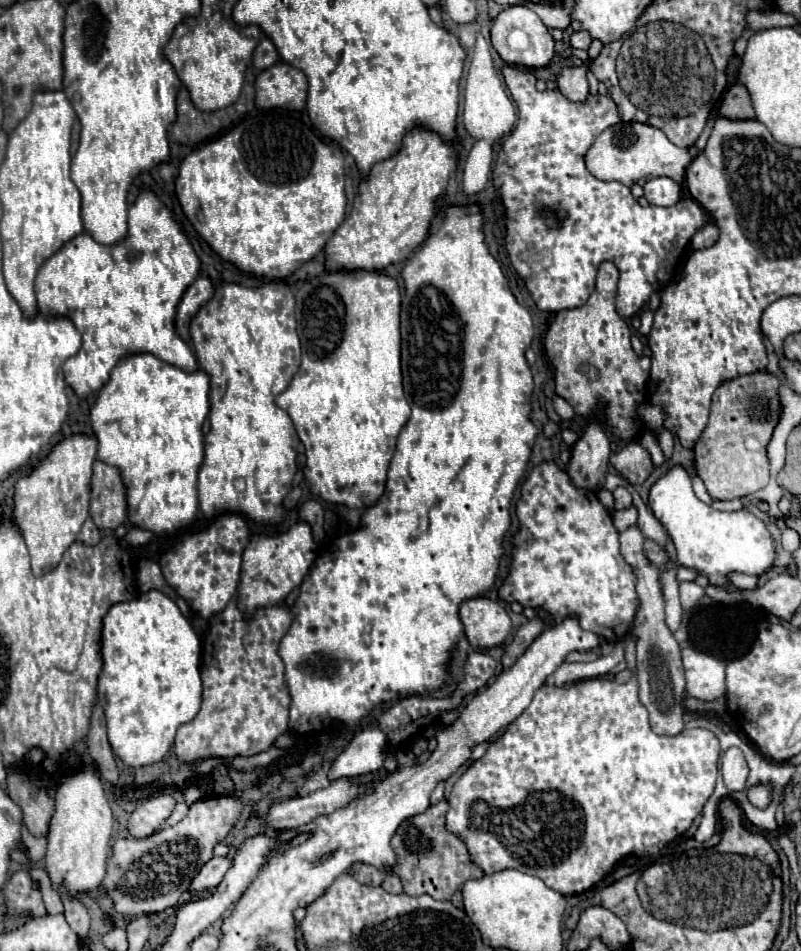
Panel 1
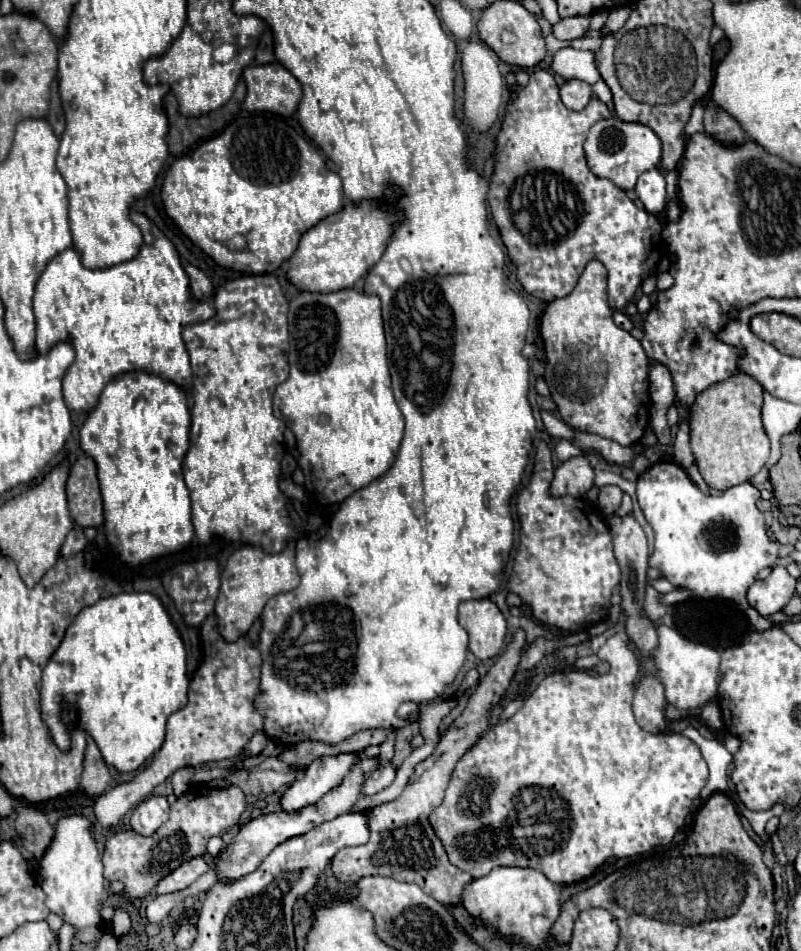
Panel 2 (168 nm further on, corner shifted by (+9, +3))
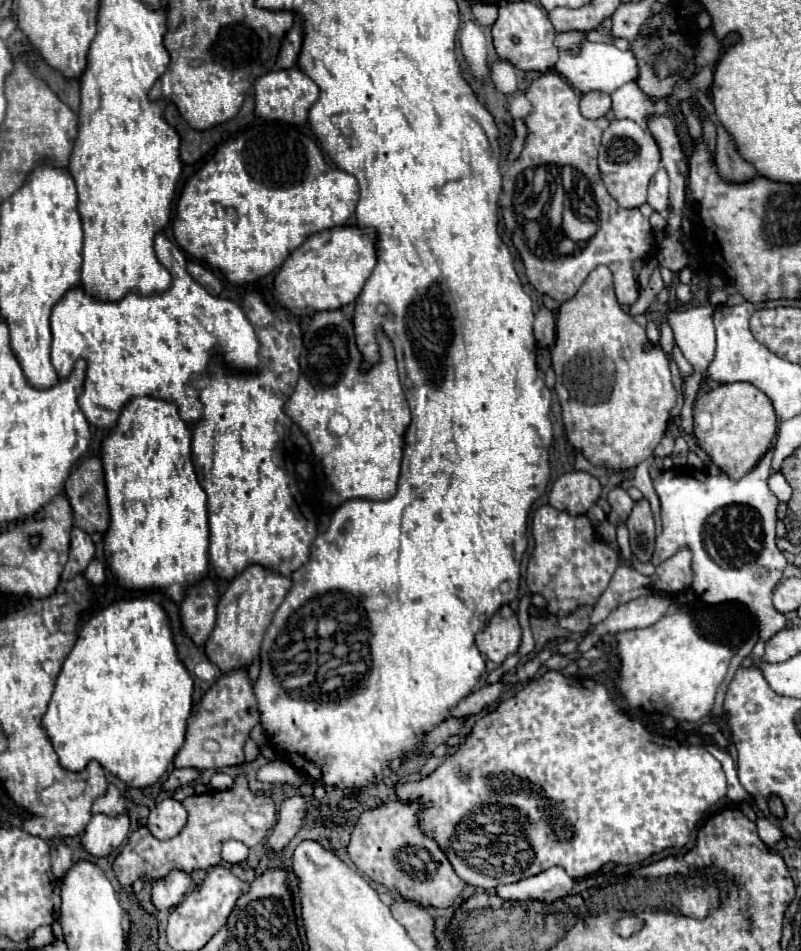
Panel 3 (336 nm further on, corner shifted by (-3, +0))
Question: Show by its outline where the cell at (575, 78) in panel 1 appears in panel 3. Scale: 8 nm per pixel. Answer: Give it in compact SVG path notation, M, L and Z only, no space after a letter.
M591 91L581 97L581 115L587 119L605 117L611 109L611 97L601 91Z

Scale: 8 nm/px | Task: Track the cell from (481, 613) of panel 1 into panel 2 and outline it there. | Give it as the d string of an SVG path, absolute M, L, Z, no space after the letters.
M489 598L461 602L459 622L469 634L469 650L479 660L487 660L501 650L507 624L499 608Z

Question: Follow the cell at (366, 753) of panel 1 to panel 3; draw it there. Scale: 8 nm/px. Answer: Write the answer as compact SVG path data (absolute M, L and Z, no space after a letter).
M295 795L291 799L285 799L279 811L279 821L273 827L271 835L267 837L267 851L283 851L287 847L287 843L291 841L291 837L301 829L305 813L309 809L309 799L303 795Z

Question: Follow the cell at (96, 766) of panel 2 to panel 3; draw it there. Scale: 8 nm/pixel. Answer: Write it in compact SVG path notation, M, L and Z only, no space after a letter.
M109 785L107 793L93 803L93 813L103 813L111 817L125 813L125 799L115 785Z

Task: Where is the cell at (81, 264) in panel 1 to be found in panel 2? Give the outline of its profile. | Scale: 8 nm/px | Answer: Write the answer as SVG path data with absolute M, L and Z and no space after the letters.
M131 212L131 222L143 234L143 246L133 260L91 270L83 266L75 248L67 248L49 260L35 284L35 344L39 352L61 340L73 344L75 362L63 376L63 398L77 412L89 412L97 404L103 386L113 376L129 370L145 370L189 390L191 366L181 328L215 314L213 308L195 312L189 278L171 240L145 214Z

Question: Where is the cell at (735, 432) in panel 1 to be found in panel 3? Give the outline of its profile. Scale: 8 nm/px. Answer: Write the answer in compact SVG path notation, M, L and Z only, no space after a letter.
M727 383L699 395L697 399L699 405L695 401L693 407L693 433L697 445L731 477L743 477L759 463L775 439L777 417L769 397L751 383Z

